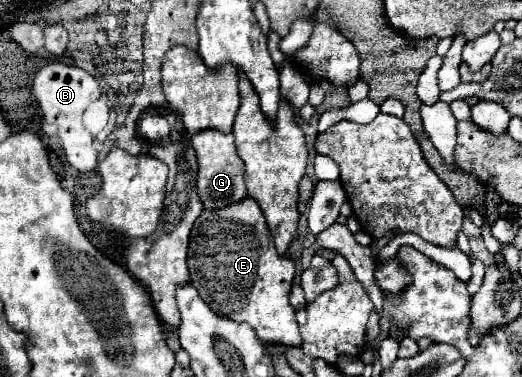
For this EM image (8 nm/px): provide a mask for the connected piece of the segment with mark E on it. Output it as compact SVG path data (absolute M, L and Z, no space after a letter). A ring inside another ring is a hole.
M251 197L199 215L191 231L187 263L193 287L213 313L237 323L249 323L265 345L299 347L299 325L289 303L295 263L277 255L273 237L261 219L261 209Z

